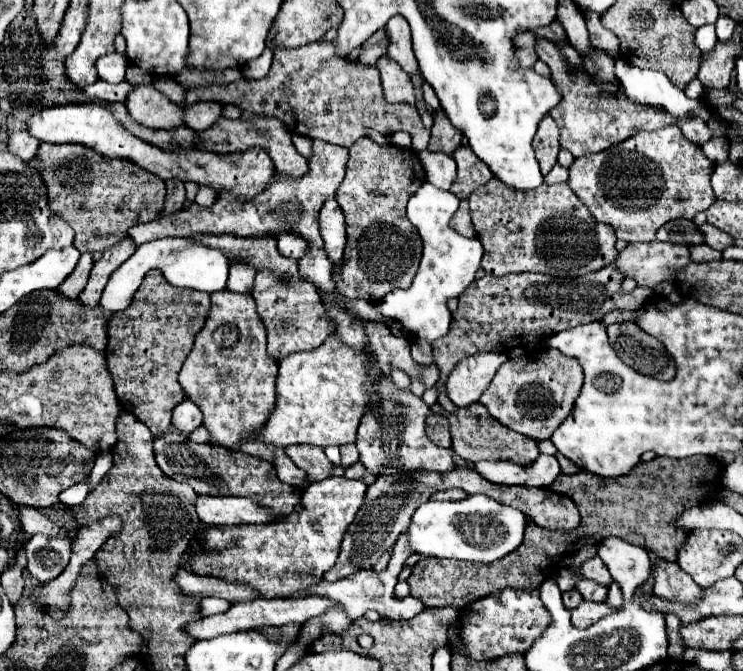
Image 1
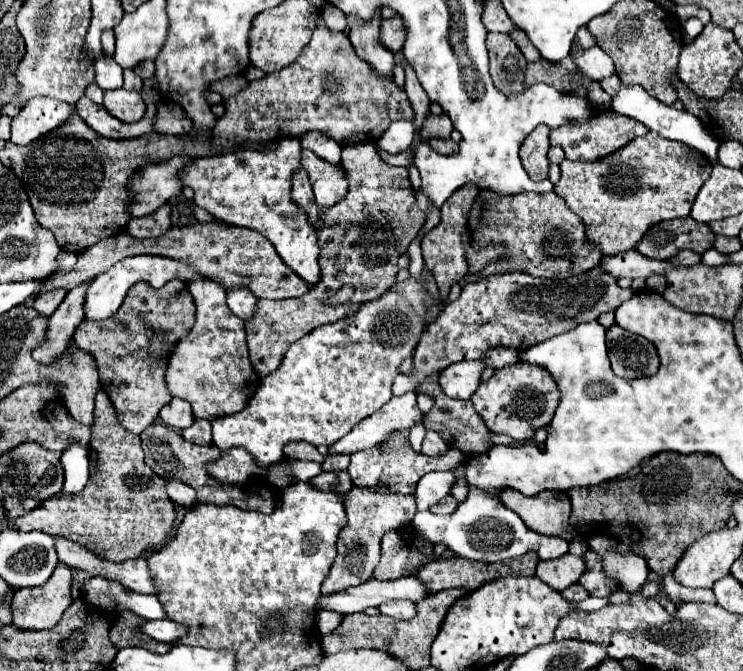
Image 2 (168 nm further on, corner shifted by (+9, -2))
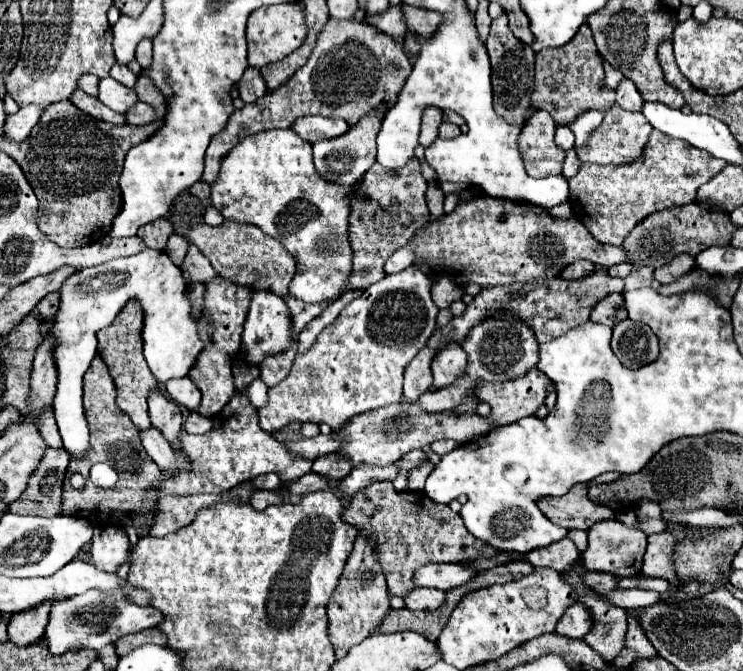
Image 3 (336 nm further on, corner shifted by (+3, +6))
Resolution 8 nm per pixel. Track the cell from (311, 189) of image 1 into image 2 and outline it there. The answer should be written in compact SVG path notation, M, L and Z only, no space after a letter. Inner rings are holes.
M313 131L313 133L305 133L301 137L301 145L305 149L311 149L315 151L321 159L337 165L341 161L341 145L333 139L329 139L327 135L321 135L319 131Z

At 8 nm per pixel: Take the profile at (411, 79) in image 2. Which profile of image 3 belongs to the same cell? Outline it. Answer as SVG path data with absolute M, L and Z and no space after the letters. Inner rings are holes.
M427 107L427 111L423 111L421 135L419 135L419 143L423 147L429 147L437 139L437 127L439 127L439 123L441 123L441 109Z

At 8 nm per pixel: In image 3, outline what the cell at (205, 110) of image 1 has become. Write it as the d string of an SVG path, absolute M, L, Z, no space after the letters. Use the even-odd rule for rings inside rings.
M141 101L135 107L131 107L131 111L127 111L125 115L127 115L127 123L131 123L131 125L149 125L157 117L155 107L141 103Z

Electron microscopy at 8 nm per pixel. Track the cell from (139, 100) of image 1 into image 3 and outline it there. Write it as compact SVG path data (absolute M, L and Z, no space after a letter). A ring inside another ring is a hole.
M105 77L99 83L99 101L117 113L127 113L139 99L135 95L135 89L129 89L123 83Z

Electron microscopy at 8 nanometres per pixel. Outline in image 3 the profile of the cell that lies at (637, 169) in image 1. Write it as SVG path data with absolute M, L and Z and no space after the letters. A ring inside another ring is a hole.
M653 129L641 159L633 163L581 163L579 173L569 179L569 205L577 221L581 221L599 243L621 245L631 229L651 213L693 203L697 189L713 179L725 165L723 159Z

